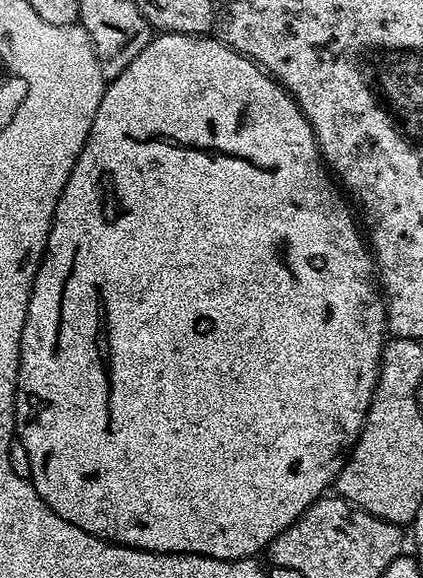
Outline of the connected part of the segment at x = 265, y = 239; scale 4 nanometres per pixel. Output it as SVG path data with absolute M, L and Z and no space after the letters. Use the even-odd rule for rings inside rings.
M157 34L148 42L146 49L142 49L142 53L138 53L138 57L134 57L134 61L126 65L126 69L122 69L118 78L105 86L98 113L94 113L94 125L90 125L86 145L70 173L70 181L66 181L66 189L62 189L62 197L52 218L44 260L40 262L40 268L32 282L26 325L20 338L20 364L16 378L16 435L18 441L26 445L26 454L30 457L32 470L30 482L39 493L40 499L46 501L46 505L50 505L50 509L58 513L62 521L70 521L70 525L78 525L78 529L86 529L86 533L122 547L156 551L159 555L205 555L215 559L251 559L259 556L259 551L261 554L267 549L270 541L274 541L274 537L278 537L282 529L290 526L312 502L321 498L327 492L324 491L327 487L329 490L333 486L336 466L342 452L351 451L360 430L364 428L368 406L380 372L380 354L385 342L386 300L378 286L374 256L349 200L330 178L326 164L320 158L312 126L306 121L294 97L255 61L240 55L215 37Z

